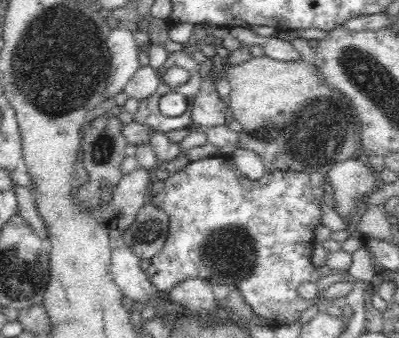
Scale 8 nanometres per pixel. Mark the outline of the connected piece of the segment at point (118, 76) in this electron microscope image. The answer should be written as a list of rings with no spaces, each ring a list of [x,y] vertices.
[[[125,27],[111,29],[107,47],[111,54],[111,64],[107,88],[105,88],[105,94],[103,94],[103,99],[100,102],[114,98],[124,91],[133,74],[141,67],[141,64],[139,64],[140,50],[135,43],[133,32],[126,30]]]

